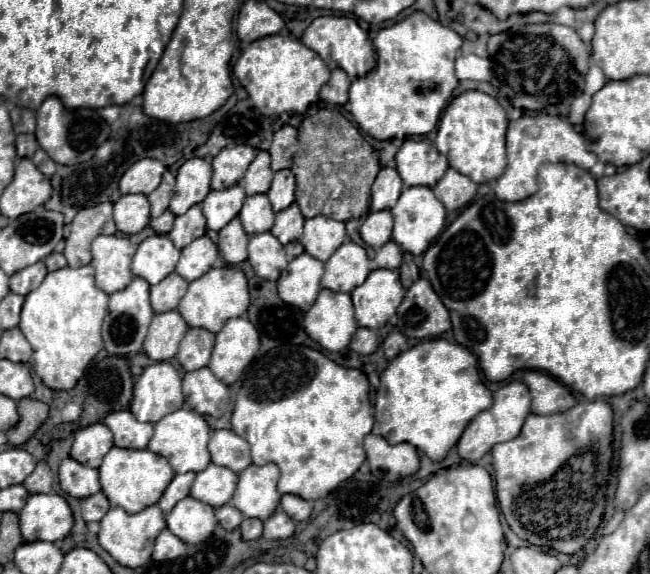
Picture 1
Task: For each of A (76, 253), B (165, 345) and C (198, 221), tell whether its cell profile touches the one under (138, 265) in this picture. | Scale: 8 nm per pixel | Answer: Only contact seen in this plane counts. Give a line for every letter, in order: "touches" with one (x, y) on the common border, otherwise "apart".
A: apart
B: apart
C: touches (173, 242)

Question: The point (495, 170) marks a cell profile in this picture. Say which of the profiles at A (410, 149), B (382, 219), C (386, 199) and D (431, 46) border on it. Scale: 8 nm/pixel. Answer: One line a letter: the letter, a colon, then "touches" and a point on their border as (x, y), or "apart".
A: touches (442, 153)
B: apart
C: apart
D: touches (443, 111)

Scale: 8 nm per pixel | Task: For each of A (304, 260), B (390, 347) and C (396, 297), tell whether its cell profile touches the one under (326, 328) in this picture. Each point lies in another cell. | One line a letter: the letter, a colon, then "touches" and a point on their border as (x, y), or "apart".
A: touches (314, 301)
B: apart
C: touches (353, 310)

